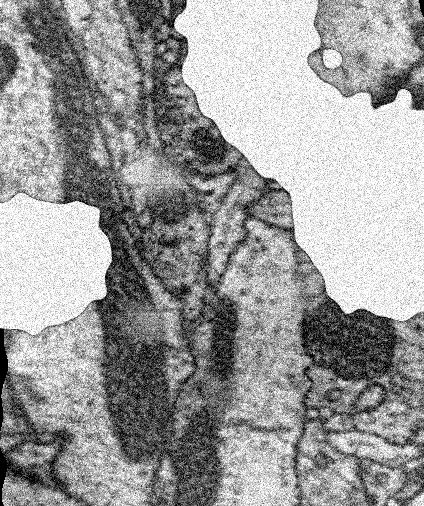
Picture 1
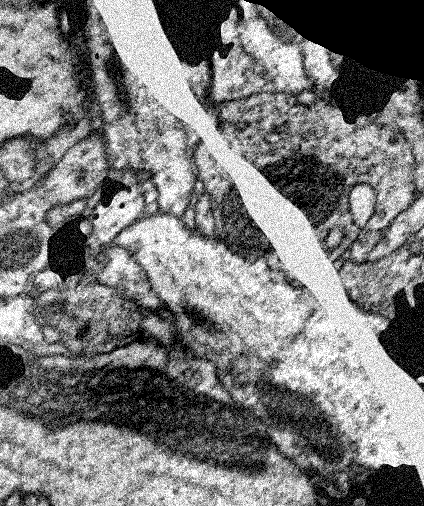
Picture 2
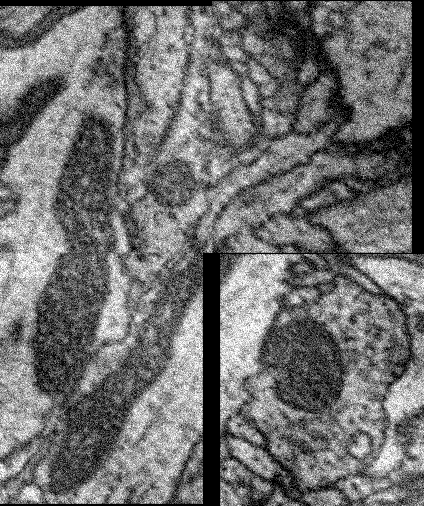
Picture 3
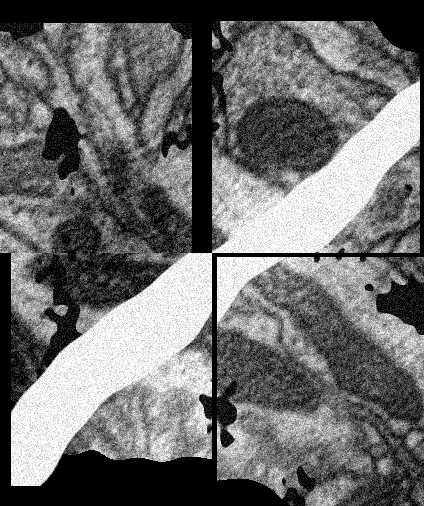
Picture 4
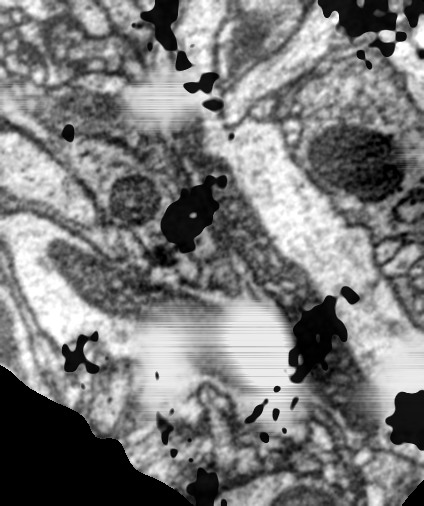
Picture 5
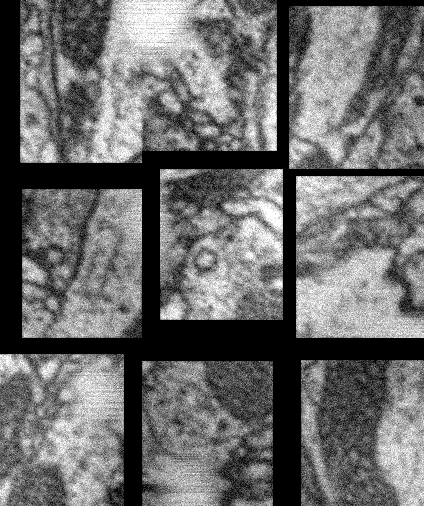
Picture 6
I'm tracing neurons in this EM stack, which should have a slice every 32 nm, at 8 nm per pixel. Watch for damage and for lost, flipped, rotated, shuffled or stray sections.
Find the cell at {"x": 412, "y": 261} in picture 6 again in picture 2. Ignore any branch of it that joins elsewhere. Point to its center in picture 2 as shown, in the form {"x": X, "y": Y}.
{"x": 16, "y": 159}

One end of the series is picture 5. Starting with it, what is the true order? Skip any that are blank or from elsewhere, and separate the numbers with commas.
5, 4, 3, 6, 1, 2

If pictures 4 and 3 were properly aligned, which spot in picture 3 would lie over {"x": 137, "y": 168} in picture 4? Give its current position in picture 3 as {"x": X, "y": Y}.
{"x": 249, "y": 219}

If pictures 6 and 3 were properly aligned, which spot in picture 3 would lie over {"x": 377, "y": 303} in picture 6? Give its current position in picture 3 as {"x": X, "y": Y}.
{"x": 357, "y": 91}

